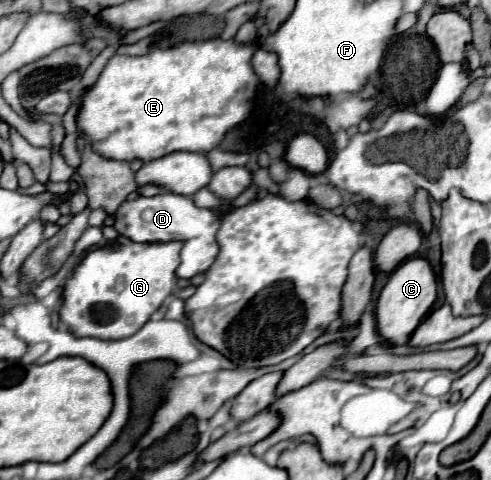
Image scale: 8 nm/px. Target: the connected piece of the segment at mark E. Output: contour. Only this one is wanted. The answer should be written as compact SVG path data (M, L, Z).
M218 38L218 40L184 42L184 44L178 44L178 46L174 46L174 48L166 48L166 50L154 48L154 50L152 50L150 54L146 54L146 56L122 56L122 54L114 54L114 56L106 62L106 66L104 66L100 78L96 80L96 84L94 84L94 86L84 94L84 98L82 98L82 108L80 108L80 112L78 112L78 130L80 130L88 140L94 142L94 150L96 150L96 152L100 152L102 156L112 158L112 160L126 160L126 162L130 162L130 160L140 158L142 162L150 162L150 160L168 156L168 154L172 154L172 152L176 152L176 150L206 154L206 152L214 150L214 148L222 142L224 134L226 134L230 128L242 124L242 122L250 116L252 104L256 104L258 92L260 92L260 88L258 88L258 86L260 86L260 80L258 80L258 76L256 76L254 70L252 70L252 56L254 56L256 48L258 48L256 44L238 44L236 40L220 40L220 38Z

